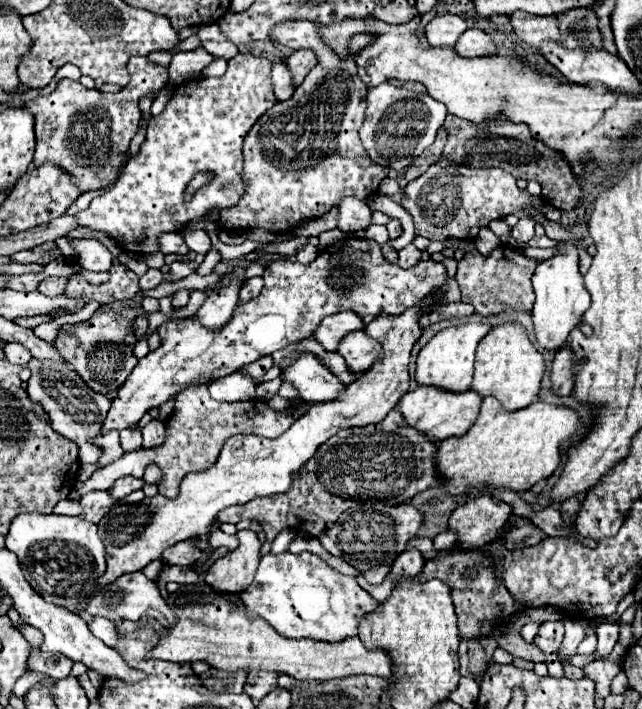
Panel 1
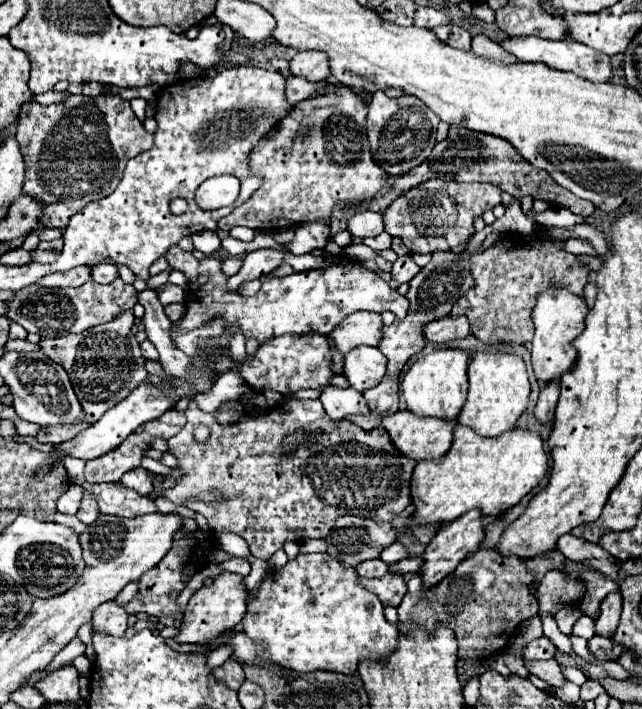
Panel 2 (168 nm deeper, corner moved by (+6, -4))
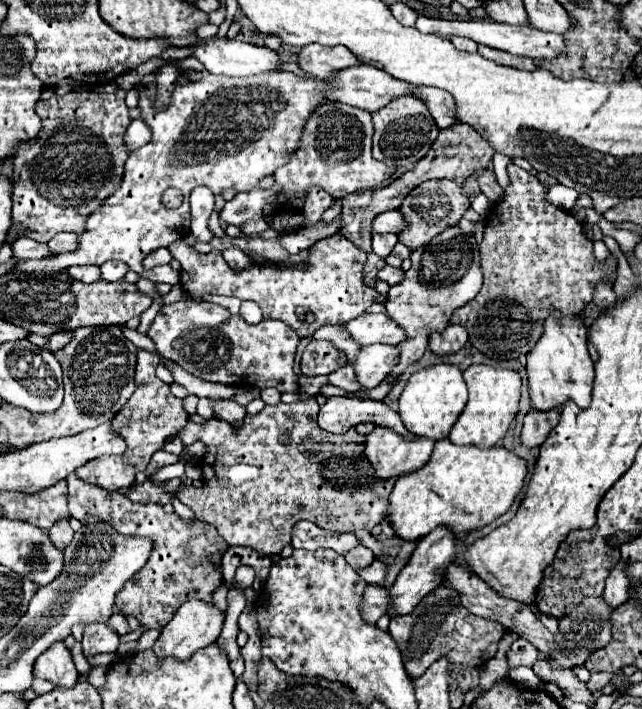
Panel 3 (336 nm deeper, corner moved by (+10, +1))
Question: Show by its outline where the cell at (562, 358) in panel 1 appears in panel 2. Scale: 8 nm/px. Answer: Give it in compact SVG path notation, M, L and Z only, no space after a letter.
M555 380L547 382L543 388L541 388L541 394L539 394L539 402L535 406L535 416L541 420L541 422L549 422L555 414L555 408L557 408L557 400L559 400L559 384Z

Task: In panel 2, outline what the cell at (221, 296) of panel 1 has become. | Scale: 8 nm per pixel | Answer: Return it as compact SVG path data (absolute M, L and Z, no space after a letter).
M255 250L255 252L249 252L239 268L237 274L229 276L227 278L227 290L237 290L243 282L249 282L249 280L255 280L255 278L261 278L269 272L273 272L283 260L283 254L279 250Z

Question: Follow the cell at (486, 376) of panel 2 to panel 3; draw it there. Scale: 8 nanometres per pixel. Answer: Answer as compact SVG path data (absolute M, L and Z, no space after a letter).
M471 365L465 373L465 383L469 389L469 401L459 415L457 423L449 433L449 441L455 445L475 445L481 449L495 447L507 433L511 421L517 415L521 377L511 369L495 369L487 365Z

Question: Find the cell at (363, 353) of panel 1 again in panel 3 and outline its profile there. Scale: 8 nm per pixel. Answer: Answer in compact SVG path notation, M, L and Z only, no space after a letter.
M395 345L363 347L355 363L357 381L365 389L377 387L389 375L389 371L393 371L393 367L397 365L397 359L399 359L399 347Z

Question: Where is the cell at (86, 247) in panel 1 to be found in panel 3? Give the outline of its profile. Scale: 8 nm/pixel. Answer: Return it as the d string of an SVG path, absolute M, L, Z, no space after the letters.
M107 261L101 265L101 279L109 279L109 281L119 281L121 277L125 277L129 269L125 267L125 263L113 263Z

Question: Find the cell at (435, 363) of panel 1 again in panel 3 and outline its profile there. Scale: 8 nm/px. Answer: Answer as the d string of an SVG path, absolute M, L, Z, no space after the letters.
M435 365L411 375L399 399L399 415L409 433L427 435L439 441L447 439L453 423L465 409L465 403L467 403L467 385L463 381L463 373L459 371L459 367Z

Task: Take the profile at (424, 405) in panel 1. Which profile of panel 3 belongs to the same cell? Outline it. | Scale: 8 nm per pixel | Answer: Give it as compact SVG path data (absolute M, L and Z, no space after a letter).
M375 427L375 431L365 437L365 457L373 471L377 471L377 479L403 477L429 461L433 445L435 441L427 437L403 439L391 429Z

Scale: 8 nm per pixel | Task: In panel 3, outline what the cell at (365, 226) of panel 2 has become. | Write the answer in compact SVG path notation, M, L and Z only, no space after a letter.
M385 211L385 213L377 215L377 219L373 221L375 233L395 233L395 235L399 235L403 229L405 229L405 219L403 219L401 211Z

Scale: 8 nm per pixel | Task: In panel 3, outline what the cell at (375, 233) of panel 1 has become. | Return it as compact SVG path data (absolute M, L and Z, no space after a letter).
M373 233L373 253L377 253L383 261L389 257L395 243L397 243L397 235L393 235L393 233L385 233L385 235Z

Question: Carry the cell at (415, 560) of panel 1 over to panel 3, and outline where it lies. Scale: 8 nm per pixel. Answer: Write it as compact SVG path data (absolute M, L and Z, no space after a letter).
M367 585L363 601L361 601L361 615L365 615L365 623L375 623L389 605L389 591L381 585Z

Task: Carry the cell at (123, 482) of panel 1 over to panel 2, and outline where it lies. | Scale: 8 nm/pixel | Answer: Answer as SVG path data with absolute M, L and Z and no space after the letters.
M137 468L137 470L129 470L129 472L125 472L125 476L121 478L121 484L125 484L127 488L133 488L135 492L141 492L143 496L147 496L149 492L153 492L151 476L149 476L149 472L143 470L143 468Z

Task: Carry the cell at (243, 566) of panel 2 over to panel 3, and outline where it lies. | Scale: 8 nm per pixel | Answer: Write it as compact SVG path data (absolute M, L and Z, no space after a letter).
M239 567L237 569L237 575L235 575L235 581L241 585L241 587L251 587L255 579L255 571L251 567Z

